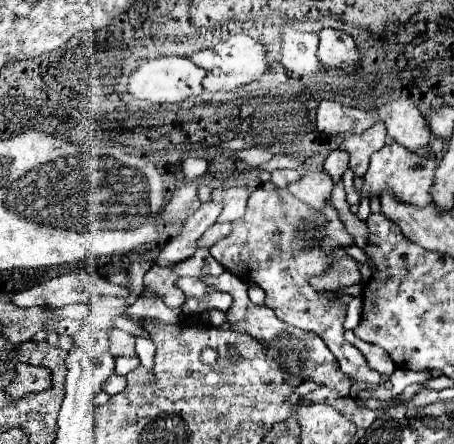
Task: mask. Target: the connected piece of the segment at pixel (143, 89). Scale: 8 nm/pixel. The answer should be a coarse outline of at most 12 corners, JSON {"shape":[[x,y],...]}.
{"shape":[[182,56],[144,60],[128,94],[164,104],[202,94],[204,70]]}

